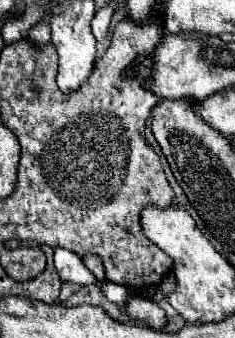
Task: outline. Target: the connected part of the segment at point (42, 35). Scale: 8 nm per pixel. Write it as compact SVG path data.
M39 20L31 30L29 30L29 38L35 44L47 44L51 40L51 32L49 32L49 24L45 20Z

